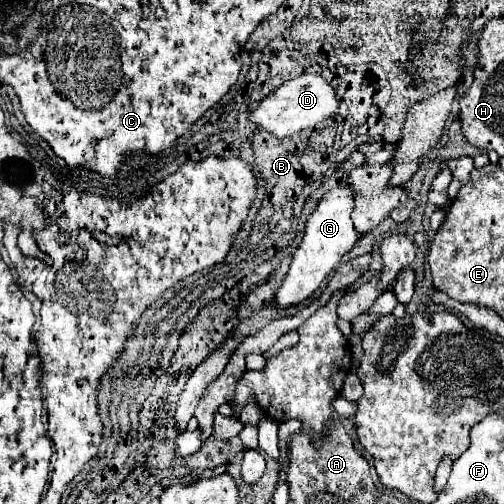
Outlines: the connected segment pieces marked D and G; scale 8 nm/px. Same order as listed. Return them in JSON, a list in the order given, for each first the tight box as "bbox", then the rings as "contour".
[{"bbox":[249,74,339,138],"contour":[[[303,74],[299,78],[293,78],[285,84],[281,84],[275,92],[267,94],[257,104],[257,108],[249,112],[249,120],[253,124],[257,124],[257,128],[261,128],[261,130],[265,130],[277,138],[285,138],[285,136],[291,136],[295,132],[301,132],[305,128],[319,124],[327,116],[335,114],[337,108],[339,108],[339,102],[337,102],[335,92],[329,86],[329,82],[315,74]]]},{"bbox":[275,186,357,310],"contour":[[[339,186],[329,190],[317,204],[317,208],[311,212],[311,216],[305,222],[305,234],[303,240],[299,242],[289,272],[283,278],[277,294],[275,294],[275,306],[279,310],[291,308],[301,304],[305,298],[309,298],[321,282],[327,278],[327,274],[339,264],[345,252],[353,248],[357,242],[357,232],[351,222],[351,210],[353,210],[353,198],[351,198],[351,188],[349,186]]]}]

